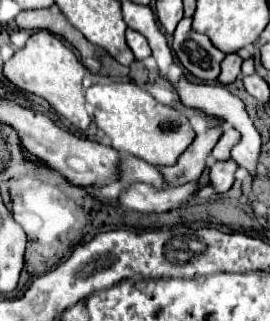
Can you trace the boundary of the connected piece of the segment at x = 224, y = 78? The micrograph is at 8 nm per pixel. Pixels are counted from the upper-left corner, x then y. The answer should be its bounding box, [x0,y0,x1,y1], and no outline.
[218,54,242,84]

